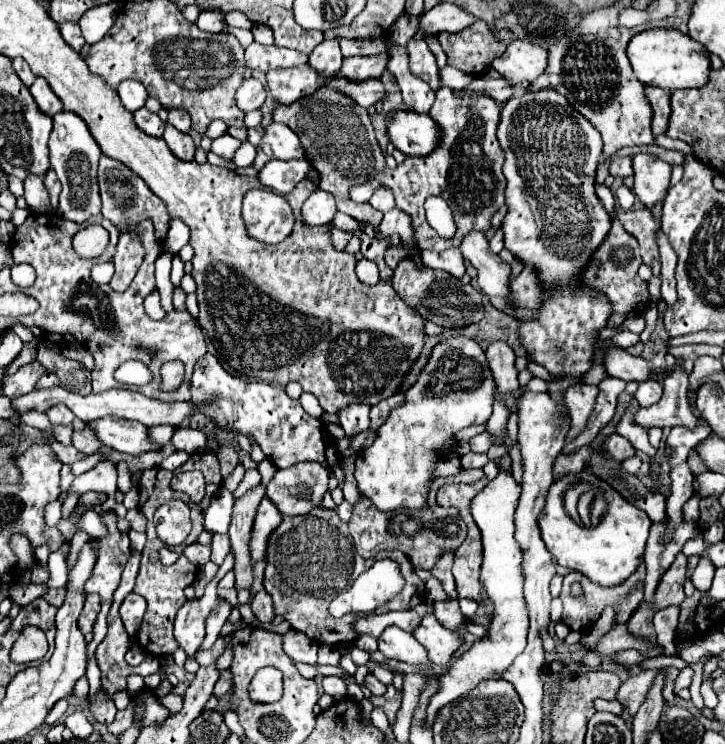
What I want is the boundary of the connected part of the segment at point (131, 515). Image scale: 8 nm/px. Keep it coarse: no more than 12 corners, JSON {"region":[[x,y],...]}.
{"region":[[138,508],[128,510],[126,520],[136,532],[146,532],[146,518]]}

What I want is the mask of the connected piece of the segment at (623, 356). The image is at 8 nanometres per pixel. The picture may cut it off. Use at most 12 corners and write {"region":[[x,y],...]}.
{"region":[[610,350],[604,366],[610,376],[642,382],[656,378],[650,360]]}

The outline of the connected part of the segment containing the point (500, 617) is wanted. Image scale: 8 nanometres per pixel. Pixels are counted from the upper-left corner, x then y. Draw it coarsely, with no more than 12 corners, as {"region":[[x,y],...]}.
{"region":[[498,476],[470,500],[484,544],[488,634],[436,674],[426,728],[526,648],[520,484]]}

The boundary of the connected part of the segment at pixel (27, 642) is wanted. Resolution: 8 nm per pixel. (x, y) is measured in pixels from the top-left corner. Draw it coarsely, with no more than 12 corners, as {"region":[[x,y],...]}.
{"region":[[26,626],[14,642],[16,664],[40,660],[48,642],[38,626]]}

